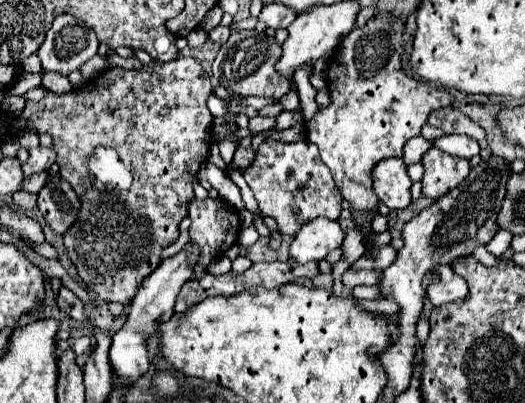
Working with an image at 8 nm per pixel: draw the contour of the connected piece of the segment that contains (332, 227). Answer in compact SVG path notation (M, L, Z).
M316 218L304 224L304 228L300 228L300 232L294 236L290 244L290 256L300 264L306 264L310 260L324 260L328 252L342 244L342 240L344 232L338 222Z

